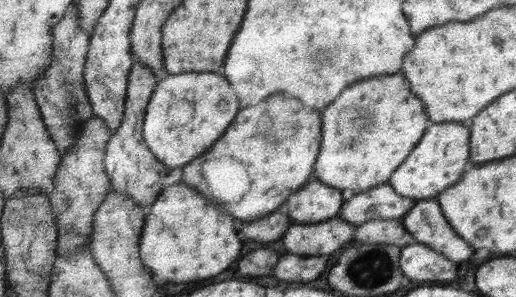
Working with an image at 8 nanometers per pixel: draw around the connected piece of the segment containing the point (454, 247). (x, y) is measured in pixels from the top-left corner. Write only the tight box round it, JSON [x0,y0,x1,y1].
[401,201,473,263]

